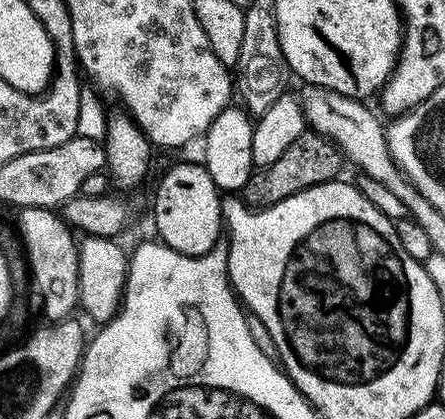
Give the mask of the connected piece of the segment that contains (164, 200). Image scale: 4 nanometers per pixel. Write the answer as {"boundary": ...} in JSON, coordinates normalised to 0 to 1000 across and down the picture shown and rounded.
{"boundary":[[[456,389],[396,391],[360,430],[351,449],[351,480],[342,487],[342,506],[351,513],[351,554],[364,580],[420,611],[465,611],[481,578],[499,561],[499,518],[494,489],[499,458],[488,449],[474,415]]]}

